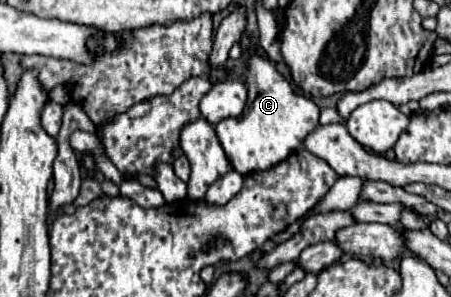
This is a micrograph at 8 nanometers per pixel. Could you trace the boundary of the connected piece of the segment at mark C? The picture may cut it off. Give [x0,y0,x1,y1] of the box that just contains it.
[216,52,320,174]

